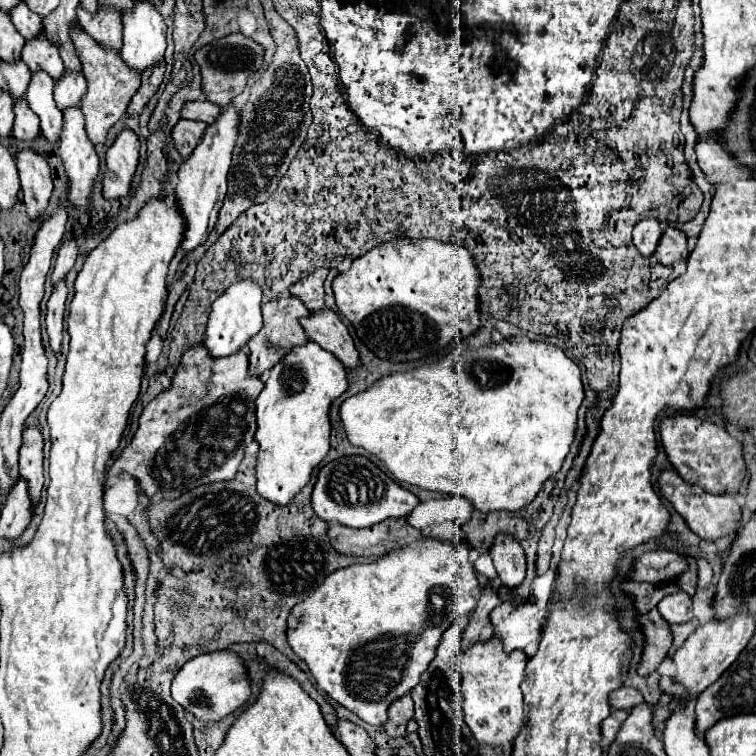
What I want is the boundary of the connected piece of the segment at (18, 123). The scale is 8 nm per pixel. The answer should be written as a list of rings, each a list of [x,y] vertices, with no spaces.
[[[15,101],[15,125],[13,125],[13,137],[19,141],[35,141],[39,137],[39,121],[37,115],[29,109],[27,101]]]

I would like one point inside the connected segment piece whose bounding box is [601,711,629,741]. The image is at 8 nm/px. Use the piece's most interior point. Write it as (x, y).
(611, 725)

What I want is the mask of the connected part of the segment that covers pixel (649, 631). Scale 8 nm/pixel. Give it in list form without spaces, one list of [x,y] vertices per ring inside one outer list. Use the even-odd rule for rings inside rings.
[[[657,609],[645,613],[639,617],[639,623],[645,631],[645,651],[643,659],[639,663],[639,675],[647,677],[655,673],[661,665],[661,661],[667,657],[671,643],[673,643],[673,633],[669,623],[659,615]]]

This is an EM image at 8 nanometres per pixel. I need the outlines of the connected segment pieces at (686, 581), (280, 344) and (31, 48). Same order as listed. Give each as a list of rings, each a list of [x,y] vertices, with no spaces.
[[[689,557],[689,571],[685,571],[681,577],[675,577],[673,581],[677,585],[681,585],[685,593],[693,595],[695,593],[695,583],[697,583],[697,561],[693,557]]]
[[[279,297],[279,299],[267,301],[263,305],[263,327],[247,343],[247,347],[249,347],[249,373],[253,377],[261,377],[265,371],[269,371],[277,363],[281,363],[283,357],[293,347],[301,347],[309,341],[303,327],[301,327],[301,323],[299,323],[299,319],[309,317],[309,315],[311,315],[309,309],[297,297],[287,297],[287,299]]]
[[[45,35],[37,37],[37,41],[27,41],[21,53],[21,59],[31,73],[45,71],[53,81],[59,81],[63,77],[63,71],[65,71],[63,61],[57,53],[57,47],[49,45]]]

